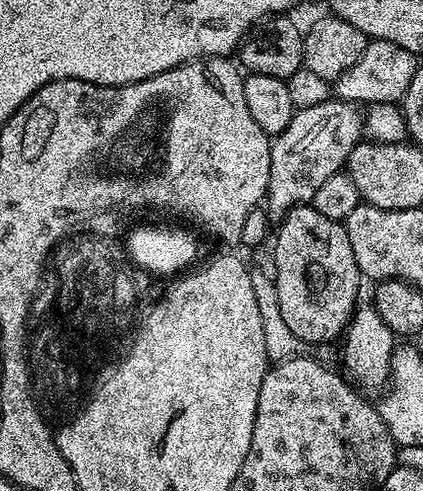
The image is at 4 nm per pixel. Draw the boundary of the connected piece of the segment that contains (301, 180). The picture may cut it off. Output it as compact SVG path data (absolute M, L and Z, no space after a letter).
M335 98L318 102L318 106L306 106L296 110L290 118L290 126L286 126L286 130L282 130L272 140L266 208L273 217L283 218L289 210L297 208L299 204L311 204L322 182L326 182L326 178L330 178L347 165L350 150L354 150L354 146L360 143L365 135L364 117L365 113L357 105L351 104L349 100Z

